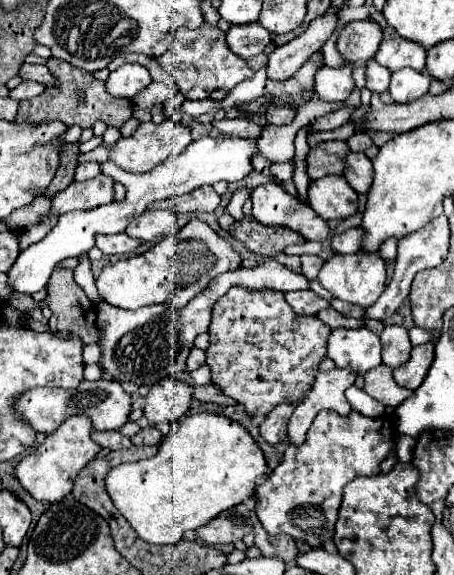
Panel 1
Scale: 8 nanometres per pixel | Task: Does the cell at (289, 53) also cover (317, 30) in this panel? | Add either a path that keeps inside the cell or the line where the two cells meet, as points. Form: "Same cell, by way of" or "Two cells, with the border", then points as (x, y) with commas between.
Same cell, by way of (303, 41)

